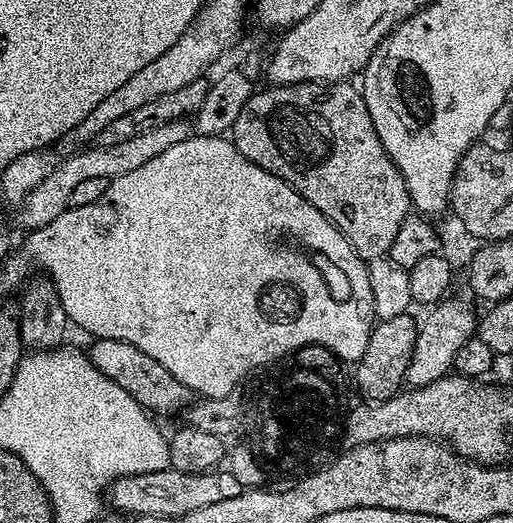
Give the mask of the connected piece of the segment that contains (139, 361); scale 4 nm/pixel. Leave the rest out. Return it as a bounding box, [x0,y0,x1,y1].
[87,338,195,415]

